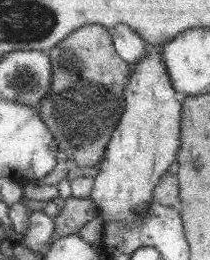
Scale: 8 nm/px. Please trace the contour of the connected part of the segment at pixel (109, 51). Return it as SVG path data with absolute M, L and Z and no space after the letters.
M95 23L77 29L69 34L63 43L59 43L57 47L45 53L51 59L53 73L49 93L45 94L45 99L39 107L41 120L53 133L58 149L65 153L68 161L73 161L77 167L97 166L125 110L123 90L133 69L117 55L112 43L111 31Z

